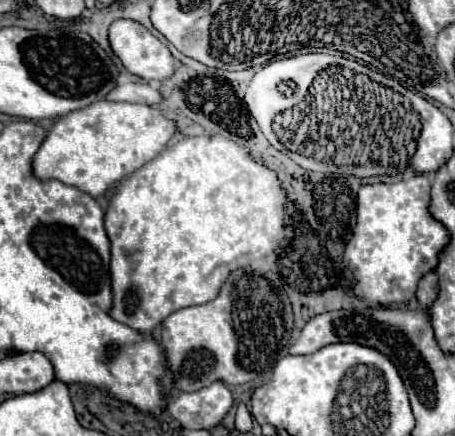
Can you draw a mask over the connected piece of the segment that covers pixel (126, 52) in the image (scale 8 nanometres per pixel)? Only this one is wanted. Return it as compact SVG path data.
M115 20L109 26L109 44L111 44L111 50L115 52L115 56L123 62L123 66L131 74L135 74L139 78L145 78L145 80L165 80L175 70L175 58L171 56L169 48L165 44L161 44L139 22L133 22L133 20Z

